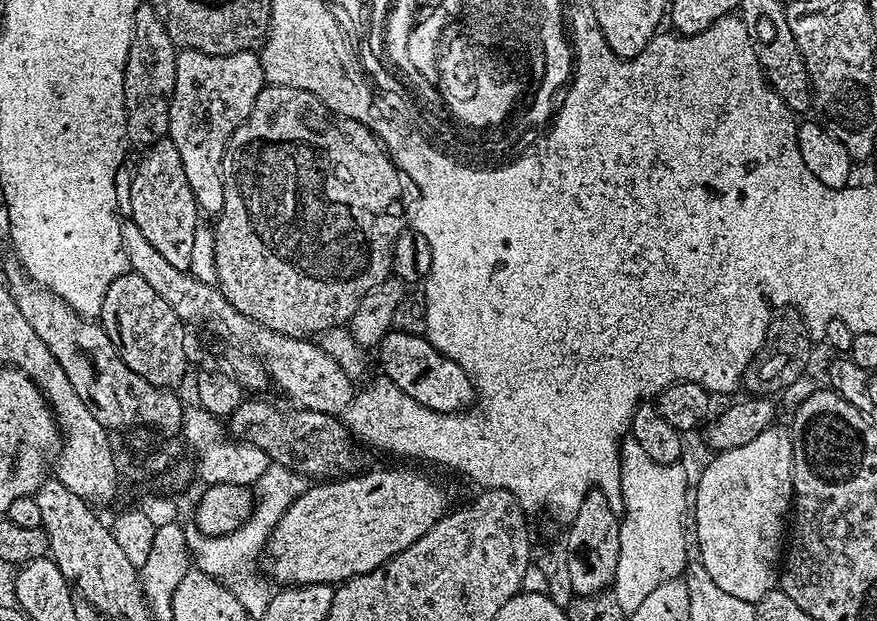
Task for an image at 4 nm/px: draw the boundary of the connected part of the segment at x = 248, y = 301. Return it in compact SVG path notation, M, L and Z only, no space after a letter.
M268 84L258 94L256 105L252 107L248 119L230 138L220 169L224 175L224 201L222 210L215 217L216 233L212 236L212 260L216 263L215 283L220 293L230 302L230 306L234 306L234 310L246 314L254 322L269 328L271 332L283 336L316 338L331 328L347 325L354 310L358 310L358 302L366 298L366 290L378 286L378 282L390 275L394 242L406 227L406 221L400 217L399 206L392 204L400 196L402 173L396 167L395 160L388 155L387 148L362 122L341 122L334 118L332 113L314 98L314 94L290 86Z

